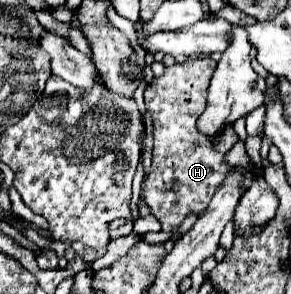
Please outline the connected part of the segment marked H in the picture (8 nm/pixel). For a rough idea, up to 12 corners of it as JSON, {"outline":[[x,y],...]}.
{"outline":[[214,59],[144,91],[154,121],[142,197],[166,233],[202,215],[230,173],[234,127],[196,127]]}

